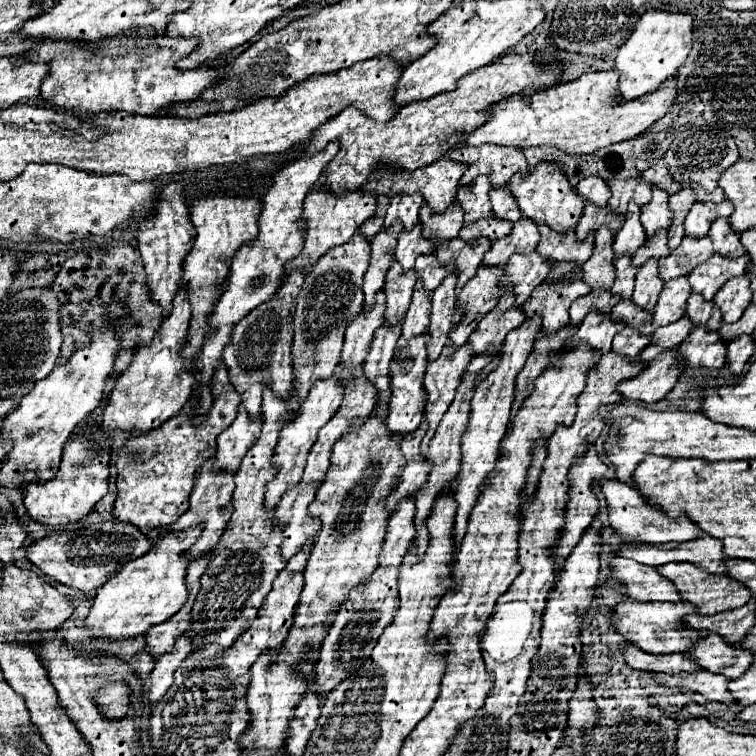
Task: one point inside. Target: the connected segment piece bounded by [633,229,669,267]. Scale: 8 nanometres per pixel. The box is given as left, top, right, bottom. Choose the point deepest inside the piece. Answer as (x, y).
(656, 246)

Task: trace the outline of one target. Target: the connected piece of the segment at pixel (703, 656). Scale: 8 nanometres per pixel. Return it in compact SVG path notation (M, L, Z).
M707 633L701 641L691 645L687 655L701 669L725 675L727 679L741 677L755 657L753 653L745 653L745 649L733 649L723 641L723 637L715 637L715 633Z

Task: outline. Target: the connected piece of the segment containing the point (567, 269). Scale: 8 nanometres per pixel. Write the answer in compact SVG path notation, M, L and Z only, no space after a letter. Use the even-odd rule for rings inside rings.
M561 261L561 263L557 263L557 265L551 267L551 271L545 277L545 281L531 293L531 297L523 303L521 309L529 317L535 315L535 313L543 315L543 327L541 327L541 331L547 333L547 335L551 335L551 333L563 329L569 323L569 307L571 307L571 303L577 297L583 297L583 295L589 295L589 293L591 293L591 287L583 281L583 269L581 269L581 265L577 265L573 261Z

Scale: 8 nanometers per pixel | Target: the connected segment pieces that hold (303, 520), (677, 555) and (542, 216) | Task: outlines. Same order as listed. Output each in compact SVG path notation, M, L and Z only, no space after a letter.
M299 481L287 489L287 493L281 497L279 505L275 507L275 521L287 523L283 531L283 557L291 559L299 549L303 547L303 541L307 537L313 537L321 529L319 517L311 517L307 507L315 499L315 493L319 489L319 483L305 483Z
M701 533L693 541L685 543L663 543L663 545L623 545L617 555L641 561L643 565L665 565L665 563L693 563L709 573L723 573L723 545Z
M551 161L539 163L537 167L529 169L527 175L517 173L515 177L511 177L509 189L515 195L515 201L525 217L533 219L537 225L545 223L559 233L565 233L567 229L575 227L583 213L583 207L585 207L585 199L579 197L579 193L569 185L569 179L567 179L563 167L557 163L551 163Z

